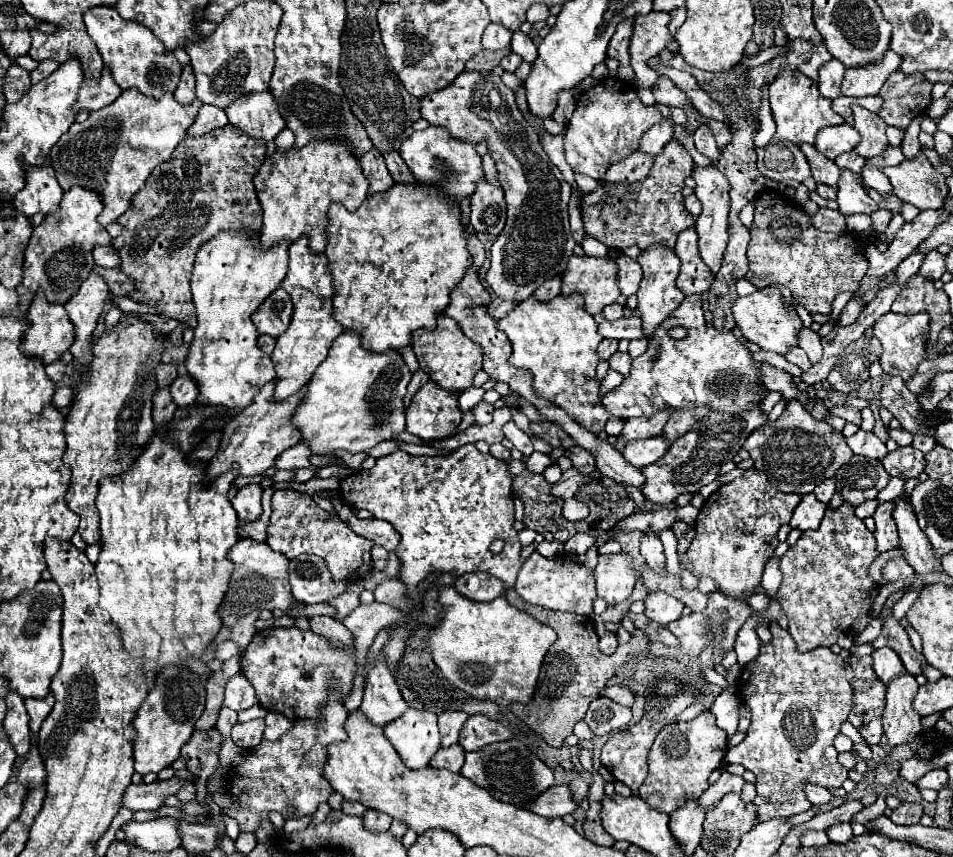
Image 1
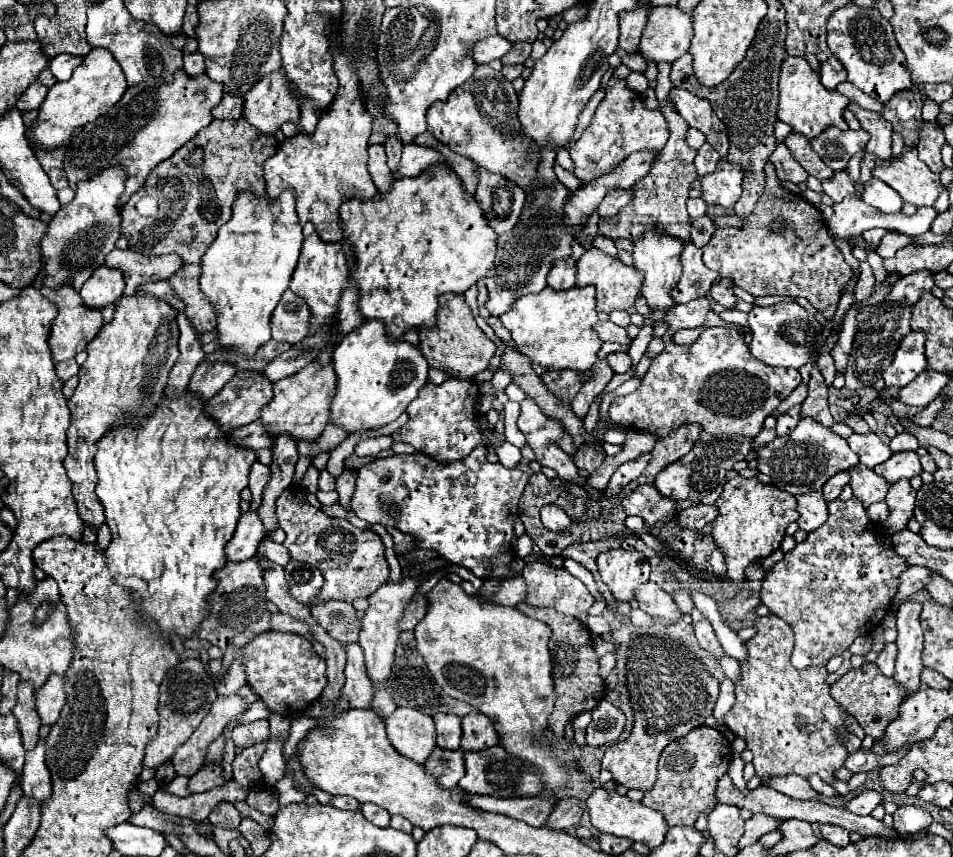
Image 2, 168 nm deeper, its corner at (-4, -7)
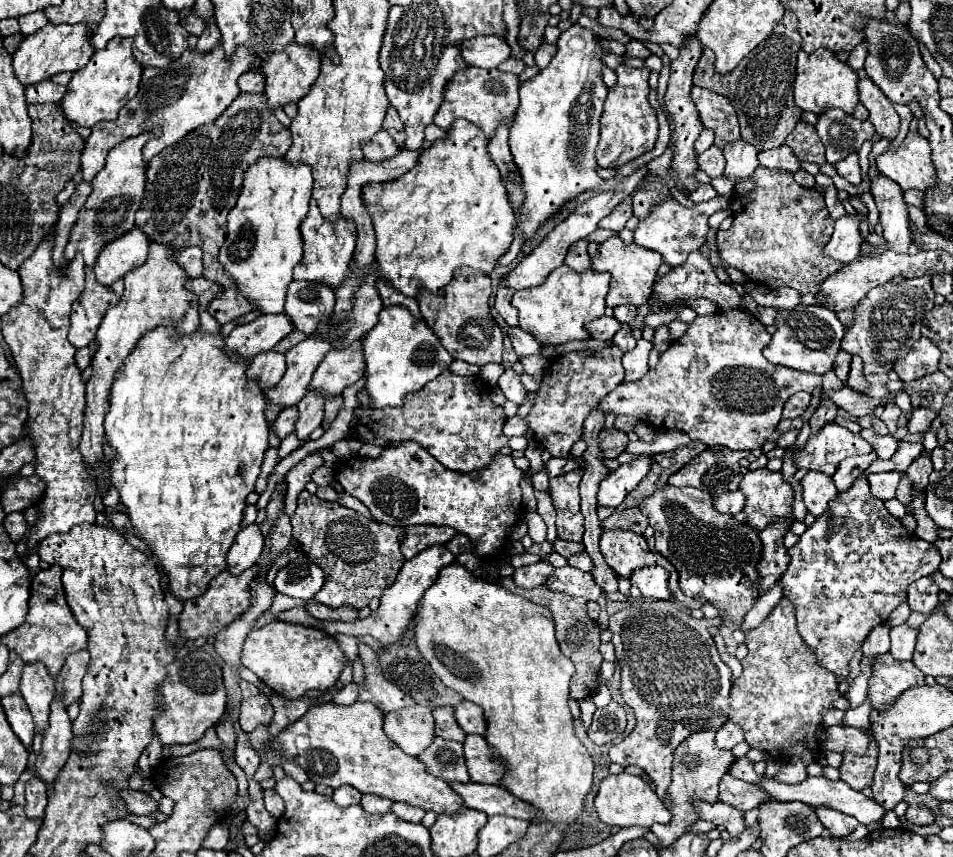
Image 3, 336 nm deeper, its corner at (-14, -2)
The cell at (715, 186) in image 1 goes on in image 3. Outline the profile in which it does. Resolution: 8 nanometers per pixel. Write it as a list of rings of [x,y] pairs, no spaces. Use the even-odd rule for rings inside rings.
[[[738,139],[732,145],[726,145],[724,157],[726,157],[724,175],[734,183],[748,179],[758,167],[758,149],[754,145],[748,145],[744,139]]]

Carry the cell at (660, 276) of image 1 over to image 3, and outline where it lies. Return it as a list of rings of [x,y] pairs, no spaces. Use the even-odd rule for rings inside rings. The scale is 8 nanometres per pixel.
[[[668,197],[664,203],[658,203],[650,209],[650,215],[642,219],[634,231],[634,243],[642,245],[646,249],[658,251],[662,255],[664,263],[670,263],[672,267],[682,265],[690,251],[700,249],[706,243],[708,233],[708,217],[718,209],[728,209],[730,199],[728,197],[716,197],[708,203],[696,203],[694,207],[680,205],[674,197]]]

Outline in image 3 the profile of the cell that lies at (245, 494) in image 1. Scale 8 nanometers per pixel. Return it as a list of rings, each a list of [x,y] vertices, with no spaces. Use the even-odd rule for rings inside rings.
[[[256,523],[244,527],[236,535],[236,539],[226,555],[226,563],[228,563],[226,571],[232,575],[240,575],[242,571],[246,571],[248,567],[252,567],[258,561],[262,547],[264,547],[264,537],[260,533],[260,527]]]

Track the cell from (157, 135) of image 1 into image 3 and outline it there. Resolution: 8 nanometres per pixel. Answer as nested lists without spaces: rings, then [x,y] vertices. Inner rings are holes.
[[[220,43],[216,45],[216,49],[212,49],[212,53],[196,53],[196,49],[186,49],[176,59],[176,67],[172,65],[168,69],[146,67],[142,73],[138,95],[132,101],[128,101],[128,105],[120,111],[118,119],[102,121],[92,127],[92,135],[86,139],[86,147],[82,153],[84,181],[92,181],[96,171],[104,167],[104,155],[108,155],[112,147],[116,147],[118,143],[132,135],[140,135],[146,129],[152,129],[154,125],[162,127],[162,135],[150,139],[144,147],[144,161],[150,161],[156,153],[180,141],[190,131],[198,129],[204,123],[216,121],[216,117],[220,117],[220,113],[224,113],[226,107],[240,93],[236,81],[250,67],[252,67],[250,49],[236,49],[232,61],[228,61],[228,57],[224,57],[224,49],[220,49]]]

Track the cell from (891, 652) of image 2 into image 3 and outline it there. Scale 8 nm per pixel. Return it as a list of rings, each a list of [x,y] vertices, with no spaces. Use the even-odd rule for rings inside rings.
[[[908,623],[898,625],[898,627],[892,627],[890,629],[890,639],[892,639],[890,653],[892,653],[892,657],[898,659],[898,661],[912,659],[916,637],[918,637],[918,629],[908,627]]]

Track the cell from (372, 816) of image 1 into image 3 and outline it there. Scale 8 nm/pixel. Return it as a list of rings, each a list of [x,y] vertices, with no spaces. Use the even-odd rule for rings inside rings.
[[[362,795],[360,805],[366,813],[388,813],[392,807],[392,801],[378,795]]]

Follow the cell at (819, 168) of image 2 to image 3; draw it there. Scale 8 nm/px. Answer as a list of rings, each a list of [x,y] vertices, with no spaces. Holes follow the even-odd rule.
[[[798,123],[794,127],[794,131],[786,137],[786,145],[792,147],[794,155],[800,161],[808,161],[808,163],[818,163],[824,165],[824,145],[816,133],[816,129],[808,123]]]

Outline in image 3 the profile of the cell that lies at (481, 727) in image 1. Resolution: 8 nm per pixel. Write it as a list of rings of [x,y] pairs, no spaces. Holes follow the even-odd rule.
[[[462,701],[460,705],[454,707],[454,717],[456,717],[458,725],[464,729],[464,733],[478,733],[478,735],[482,735],[486,731],[484,713],[482,713],[482,709],[476,703]]]

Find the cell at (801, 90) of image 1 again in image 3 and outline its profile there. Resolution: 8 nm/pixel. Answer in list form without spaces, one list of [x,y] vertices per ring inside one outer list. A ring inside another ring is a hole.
[[[818,49],[814,53],[798,53],[798,67],[796,67],[796,81],[794,81],[794,101],[800,109],[822,113],[828,107],[838,107],[844,113],[852,113],[858,105],[858,75],[856,71],[846,65],[844,61],[838,61],[834,51]]]

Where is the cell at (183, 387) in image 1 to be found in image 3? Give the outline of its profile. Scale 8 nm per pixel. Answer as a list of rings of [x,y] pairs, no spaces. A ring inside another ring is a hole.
[[[286,313],[278,315],[260,315],[252,323],[238,325],[226,341],[230,351],[236,351],[244,359],[252,359],[256,353],[270,351],[278,341],[294,331],[292,321]]]

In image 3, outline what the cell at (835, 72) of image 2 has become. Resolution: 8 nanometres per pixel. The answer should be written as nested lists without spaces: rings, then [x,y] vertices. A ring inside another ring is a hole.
[[[862,41],[860,45],[856,45],[852,51],[850,51],[850,57],[848,57],[848,65],[854,69],[854,71],[860,71],[864,67],[864,61],[868,57],[868,45]]]

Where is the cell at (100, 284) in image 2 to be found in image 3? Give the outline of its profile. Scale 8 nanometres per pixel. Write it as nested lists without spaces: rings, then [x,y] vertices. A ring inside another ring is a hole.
[[[136,227],[124,233],[124,237],[110,241],[110,245],[104,245],[94,265],[96,279],[102,285],[112,285],[116,279],[124,277],[130,269],[144,265],[148,257],[148,247],[150,247],[148,235],[144,235]]]

